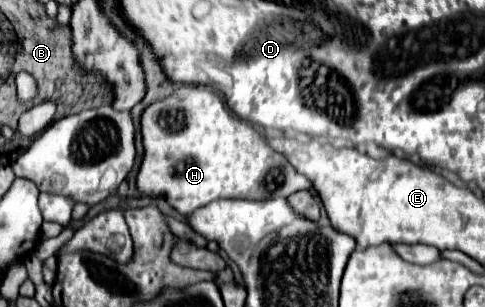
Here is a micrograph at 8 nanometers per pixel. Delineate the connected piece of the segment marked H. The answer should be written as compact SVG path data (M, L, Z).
M181 85L165 99L145 107L141 135L145 153L137 189L147 197L163 195L181 215L215 199L275 199L311 189L309 179L297 175L251 123L239 119L217 93L203 85Z

